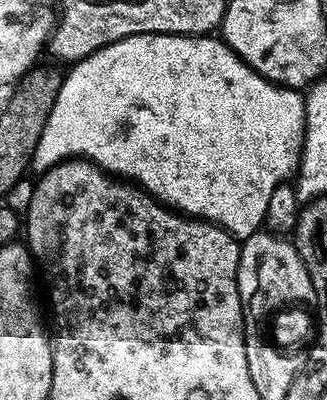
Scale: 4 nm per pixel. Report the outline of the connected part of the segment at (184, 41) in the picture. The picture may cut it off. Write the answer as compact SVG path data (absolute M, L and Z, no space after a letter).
M212 35L204 36L132 36L123 38L111 46L91 53L87 59L76 61L73 68L61 81L61 89L55 98L55 106L51 106L51 114L47 118L47 126L43 126L43 134L39 138L39 146L35 146L32 167L38 173L46 172L63 160L84 158L92 160L98 168L117 178L124 178L136 187L146 191L154 200L190 217L209 221L220 228L226 228L238 241L244 242L248 236L255 234L265 224L267 202L271 202L271 194L281 184L286 183L296 173L297 164L301 161L301 147L305 137L305 98L296 88L282 88L280 84L272 84L256 72L250 64L245 63L230 50L228 44Z

